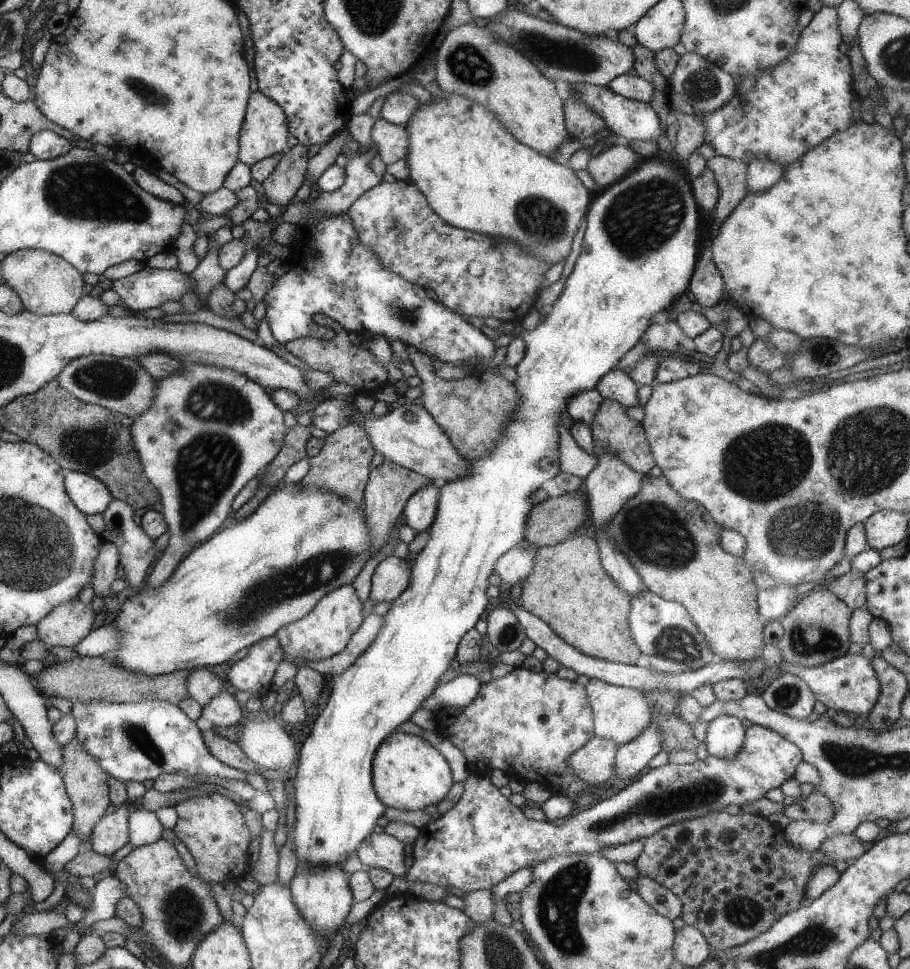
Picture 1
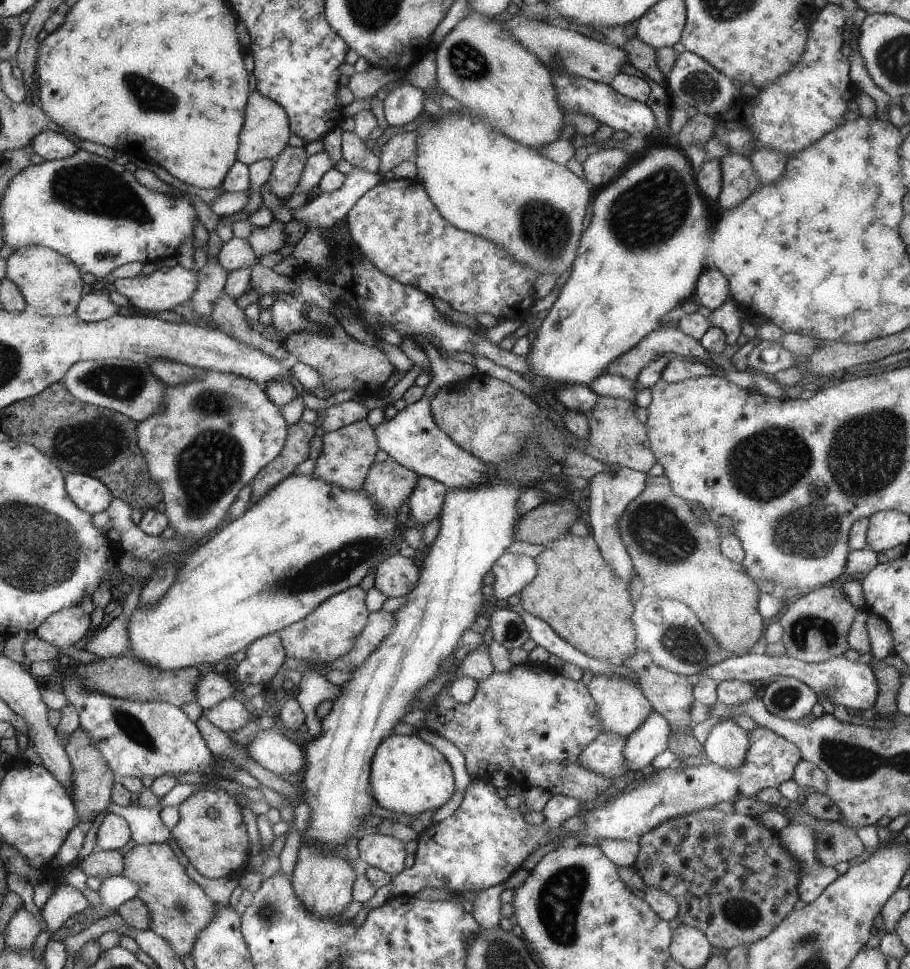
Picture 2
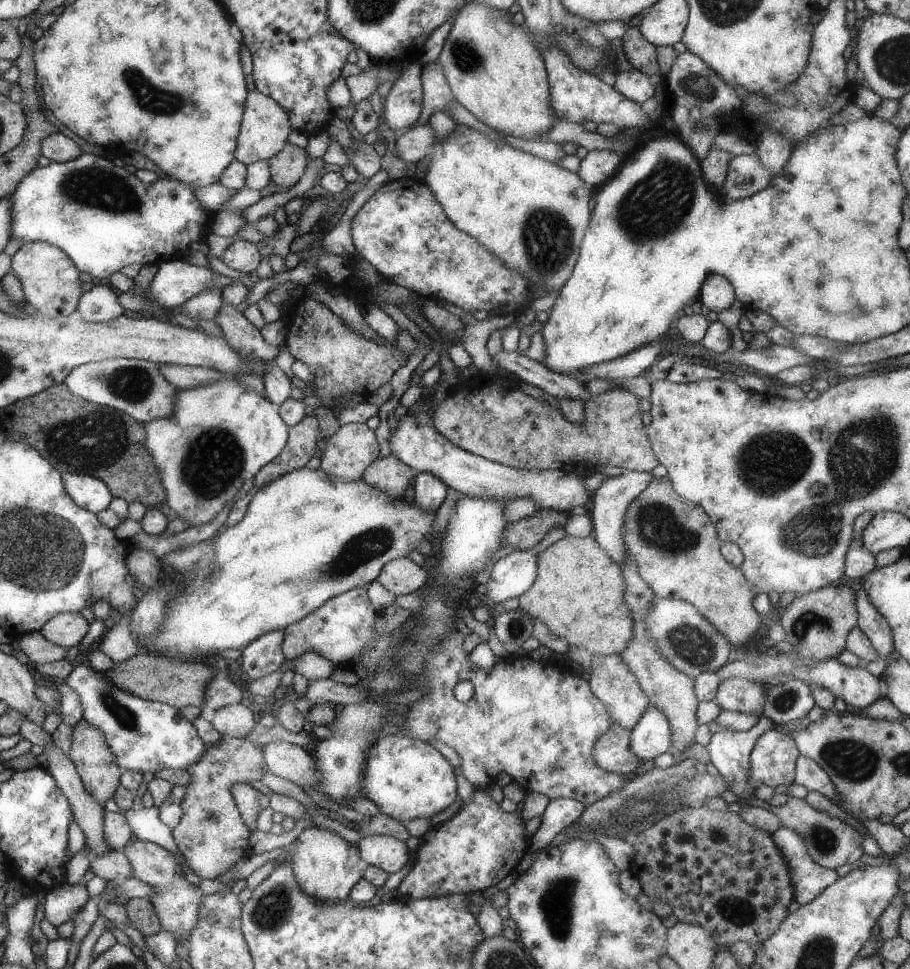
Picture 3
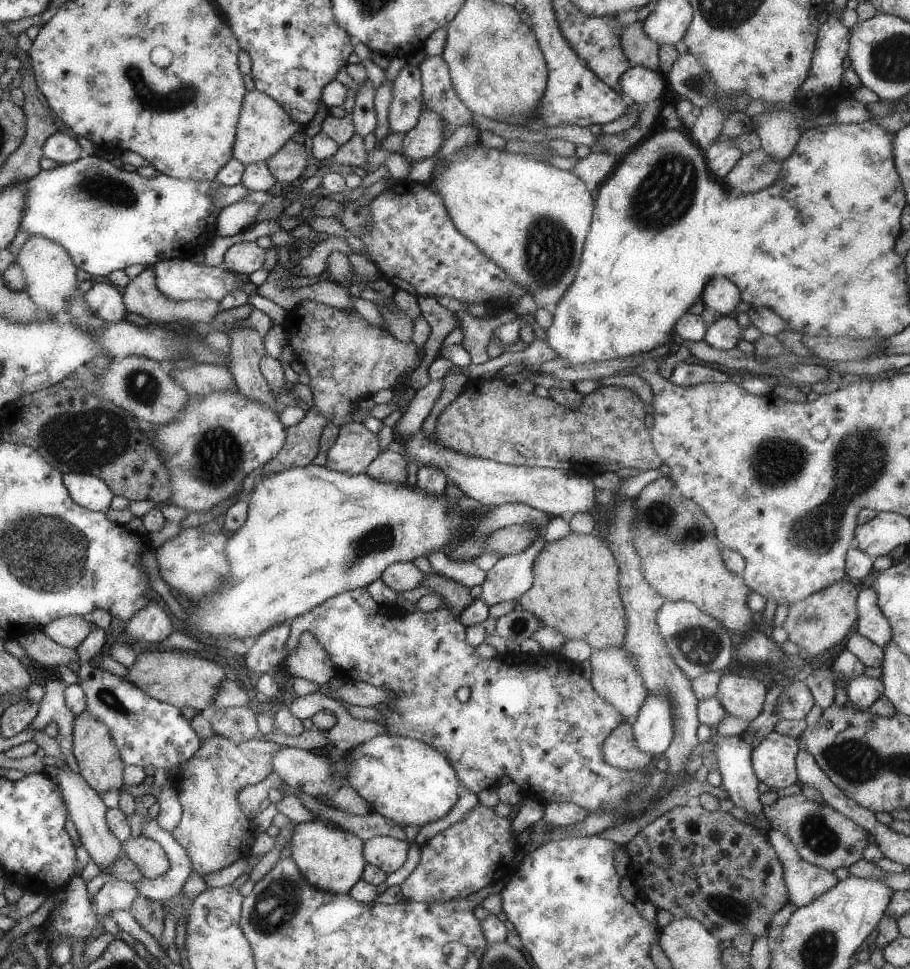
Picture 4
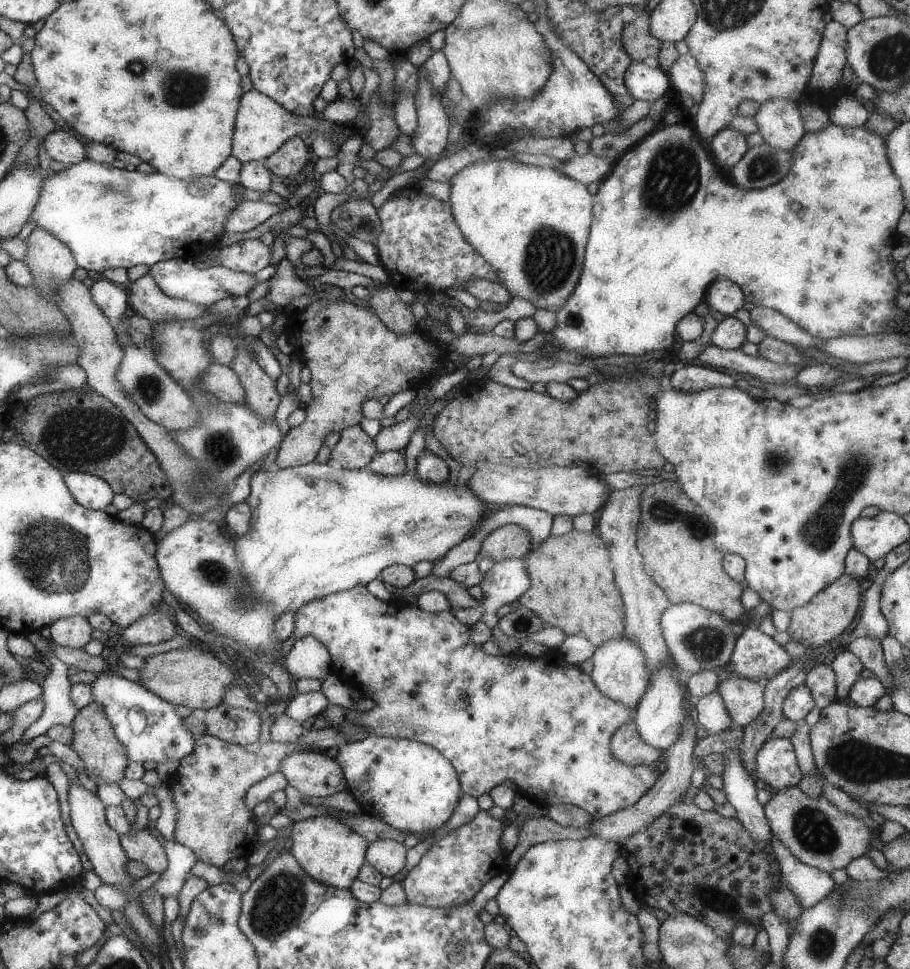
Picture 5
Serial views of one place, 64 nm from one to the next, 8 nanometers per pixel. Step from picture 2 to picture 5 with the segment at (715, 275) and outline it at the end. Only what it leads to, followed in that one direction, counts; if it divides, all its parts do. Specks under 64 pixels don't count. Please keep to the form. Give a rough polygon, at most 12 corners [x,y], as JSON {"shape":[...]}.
{"shape":[[717,278],[703,300],[709,310],[733,316],[745,294],[737,284]]}

